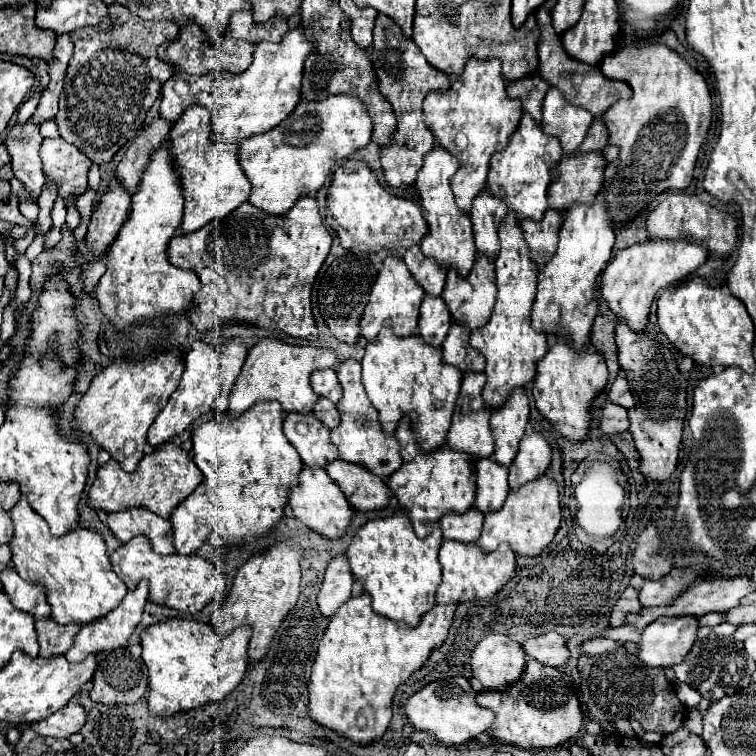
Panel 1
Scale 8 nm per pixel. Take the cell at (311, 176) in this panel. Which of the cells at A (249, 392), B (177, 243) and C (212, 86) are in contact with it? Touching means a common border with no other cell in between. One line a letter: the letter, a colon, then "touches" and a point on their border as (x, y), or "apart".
A: apart
B: touches (274, 214)
C: touches (272, 127)

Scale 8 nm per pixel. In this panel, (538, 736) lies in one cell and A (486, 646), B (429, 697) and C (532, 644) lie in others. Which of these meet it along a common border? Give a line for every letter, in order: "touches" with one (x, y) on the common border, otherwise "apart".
A: touches (512, 684)
B: touches (487, 708)
C: touches (545, 663)

